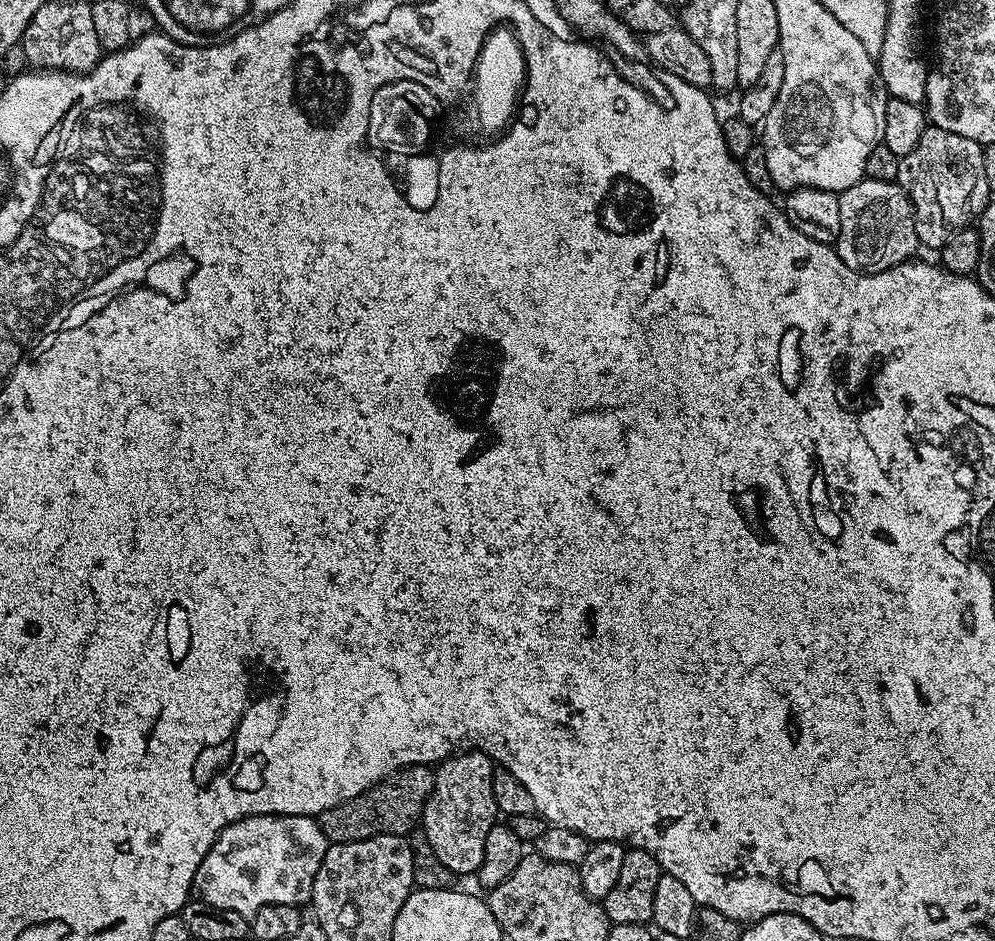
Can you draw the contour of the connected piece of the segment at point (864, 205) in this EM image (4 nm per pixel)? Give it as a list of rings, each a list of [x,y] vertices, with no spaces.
[[[865,178],[839,193],[840,239],[834,247],[842,262],[855,272],[885,272],[887,268],[911,261],[916,248],[921,247],[914,201],[900,186],[890,180]]]

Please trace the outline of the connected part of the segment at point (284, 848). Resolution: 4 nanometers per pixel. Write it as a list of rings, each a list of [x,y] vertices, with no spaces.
[[[248,816],[223,828],[196,872],[195,891],[199,899],[222,910],[238,910],[253,917],[271,904],[304,906],[311,901],[314,878],[324,861],[330,842],[311,816]]]

